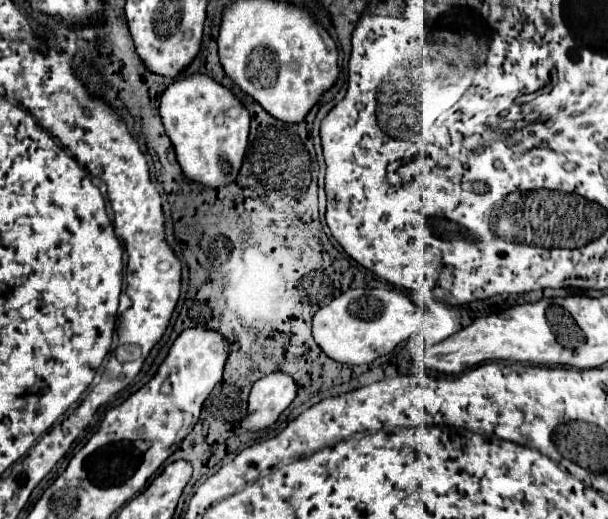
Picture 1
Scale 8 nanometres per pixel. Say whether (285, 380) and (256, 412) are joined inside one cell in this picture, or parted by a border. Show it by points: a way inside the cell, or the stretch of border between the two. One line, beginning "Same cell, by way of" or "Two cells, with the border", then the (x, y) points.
Same cell, by way of (271, 397), (258, 414)

